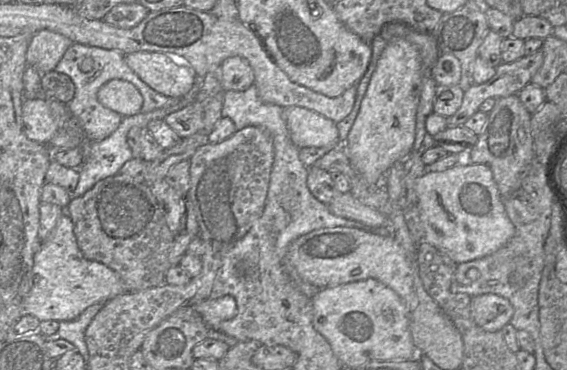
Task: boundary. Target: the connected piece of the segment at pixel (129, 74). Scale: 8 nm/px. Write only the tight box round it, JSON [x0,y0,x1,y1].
[52,42,179,141]

